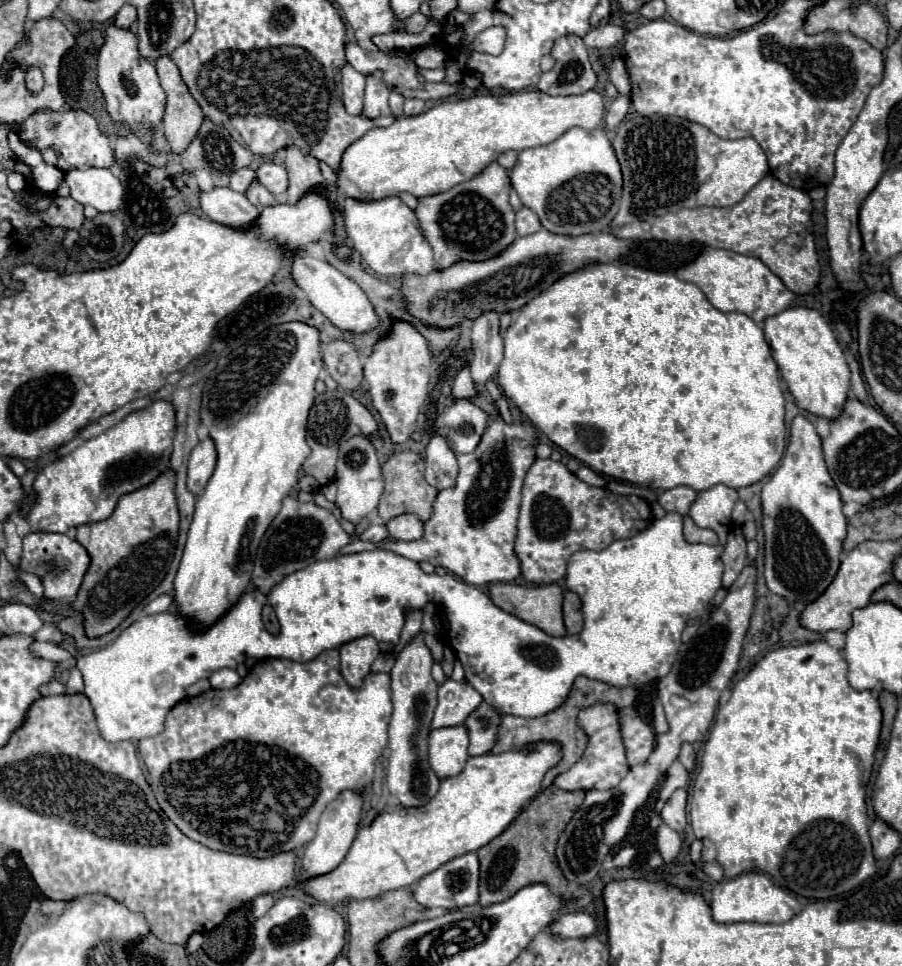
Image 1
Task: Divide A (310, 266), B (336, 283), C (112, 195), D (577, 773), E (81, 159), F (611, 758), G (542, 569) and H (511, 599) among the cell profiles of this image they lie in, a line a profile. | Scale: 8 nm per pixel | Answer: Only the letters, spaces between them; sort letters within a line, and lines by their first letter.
A B
C
D F
E
G
H

